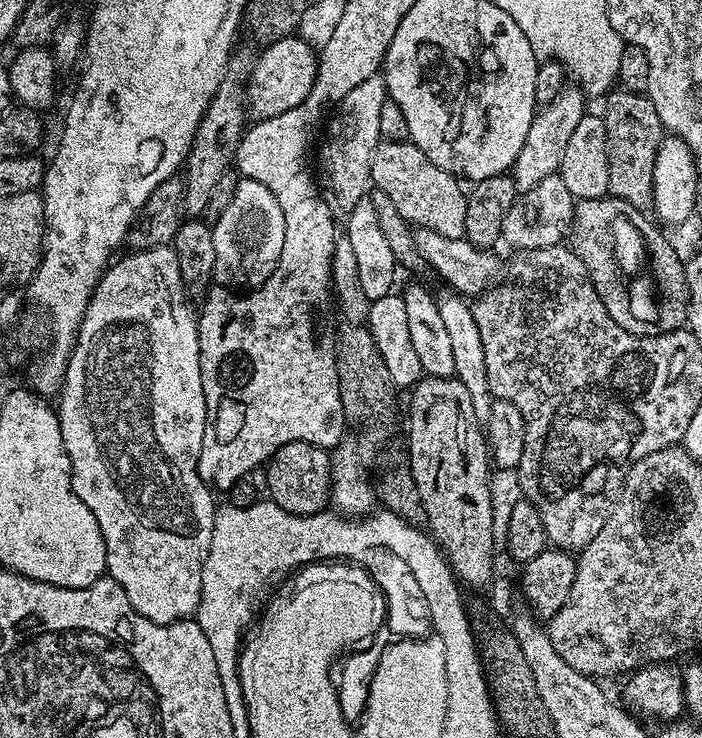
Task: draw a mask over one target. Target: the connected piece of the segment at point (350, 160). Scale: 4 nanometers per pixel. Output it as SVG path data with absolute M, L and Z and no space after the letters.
M377 74L366 78L366 82L361 82L359 86L354 86L354 90L350 90L350 94L346 94L346 98L342 98L331 113L332 125L320 144L318 180L324 191L326 206L337 221L347 221L354 206L369 195L372 184L370 162L381 141L378 122L385 99L384 77Z

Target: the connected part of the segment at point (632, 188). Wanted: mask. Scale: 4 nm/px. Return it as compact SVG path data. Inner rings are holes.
M613 90L607 93L608 105L602 109L604 125L606 126L606 154L610 162L610 186L609 193L617 196L619 200L630 202L635 208L647 209L652 202L652 171L656 155L660 149L660 143L665 138L664 127L658 118L658 110L654 110L654 102L648 100L642 92L625 92Z

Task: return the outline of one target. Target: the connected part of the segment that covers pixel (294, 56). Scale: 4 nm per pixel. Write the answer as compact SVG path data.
M293 34L287 36L286 38L282 38L278 42L274 42L273 44L267 45L263 49L264 52L261 54L260 57L255 57L254 63L252 65L252 70L248 78L248 83L246 85L246 112L249 117L253 121L258 120L269 120L270 118L278 118L278 114L286 114L286 110L294 110L294 106L298 106L304 99L310 94L310 86L314 86L314 78L316 77L316 62L318 59L317 53L314 51L312 52L312 48L310 45L307 44L304 40L299 40L299 35Z

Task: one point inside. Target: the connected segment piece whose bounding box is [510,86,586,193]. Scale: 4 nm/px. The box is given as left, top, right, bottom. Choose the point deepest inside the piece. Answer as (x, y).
(554, 123)

